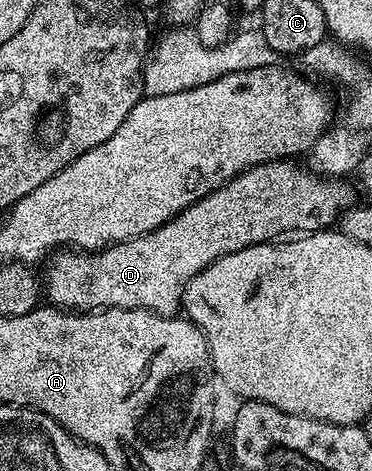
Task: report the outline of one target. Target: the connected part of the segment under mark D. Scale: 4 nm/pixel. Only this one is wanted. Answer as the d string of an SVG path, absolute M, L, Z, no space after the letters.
M291 159L270 160L266 164L255 164L253 168L248 168L244 172L238 173L230 182L226 182L218 190L206 194L200 200L194 202L186 210L178 213L170 222L158 226L158 230L149 232L147 236L138 236L133 240L127 240L121 244L109 244L107 248L102 248L98 252L87 253L83 250L60 250L47 261L44 276L42 272L42 292L49 305L61 310L71 310L74 312L95 312L101 308L145 308L147 312L157 312L159 316L176 316L181 311L184 303L184 291L191 280L195 278L206 266L213 264L218 258L226 254L234 254L243 248L249 248L255 244L266 244L279 241L289 234L311 234L331 229L339 221L342 213L353 203L352 188L348 184L343 184L340 178L325 178L307 167L301 166Z

